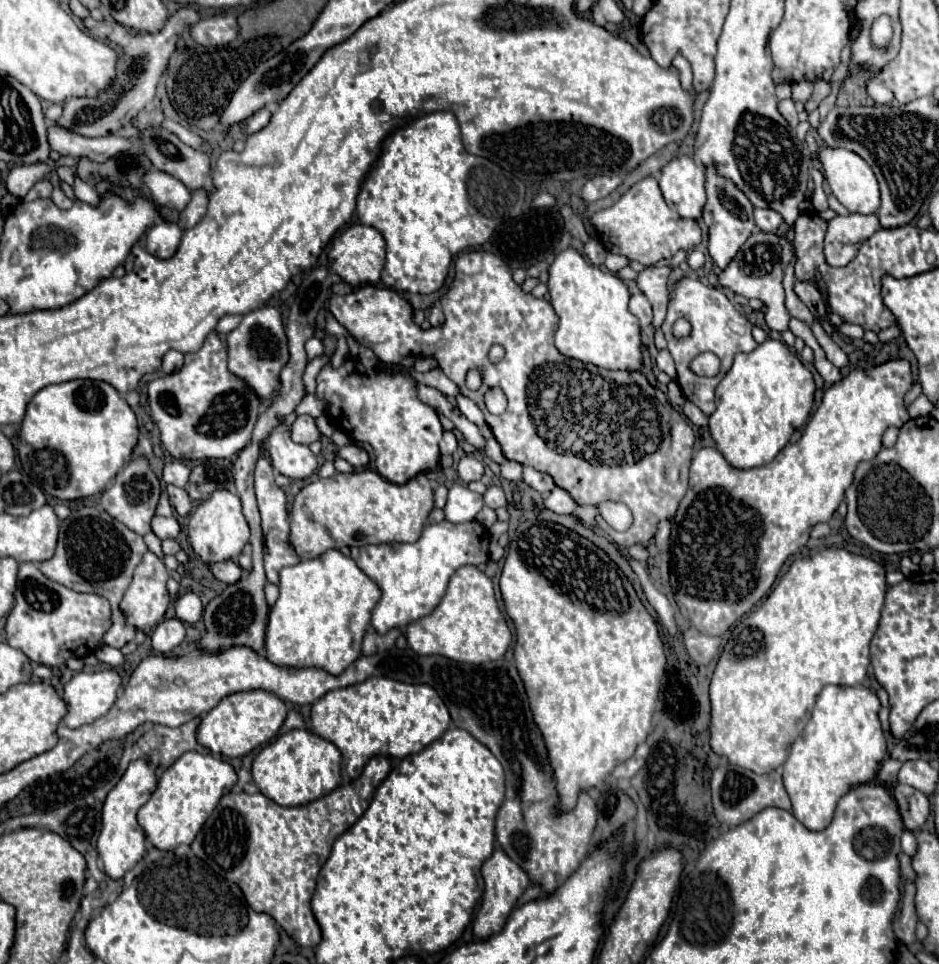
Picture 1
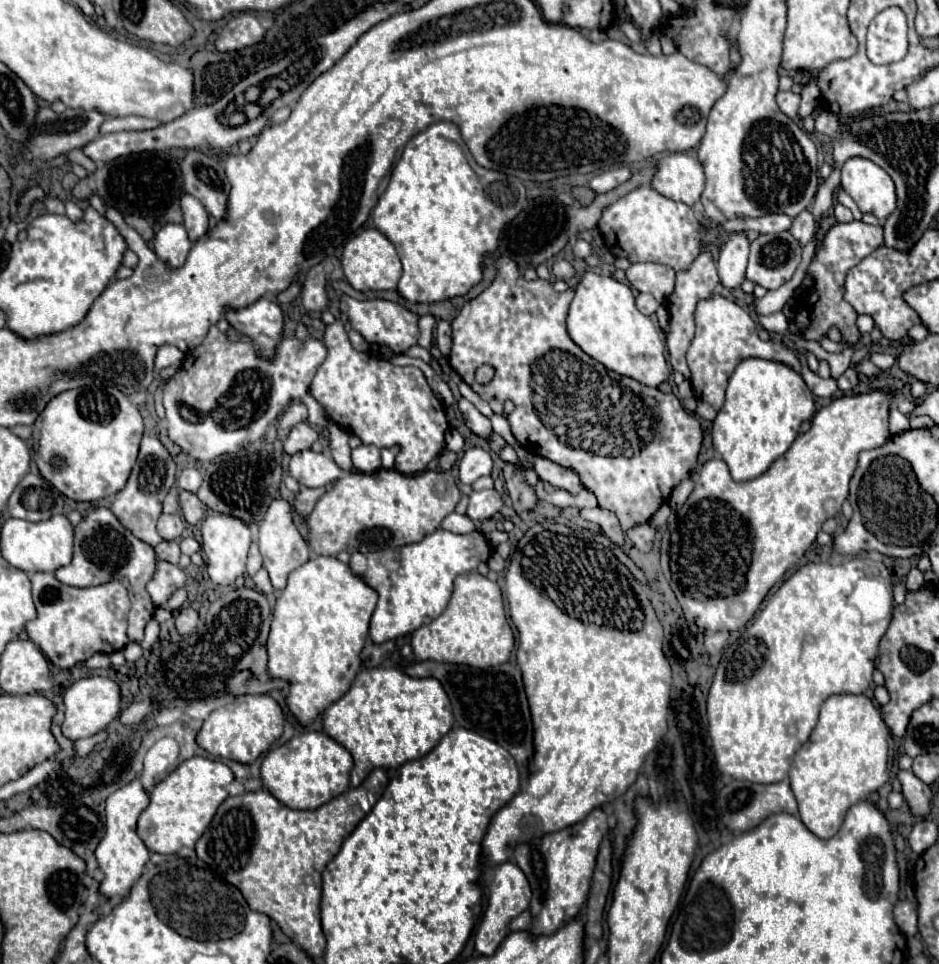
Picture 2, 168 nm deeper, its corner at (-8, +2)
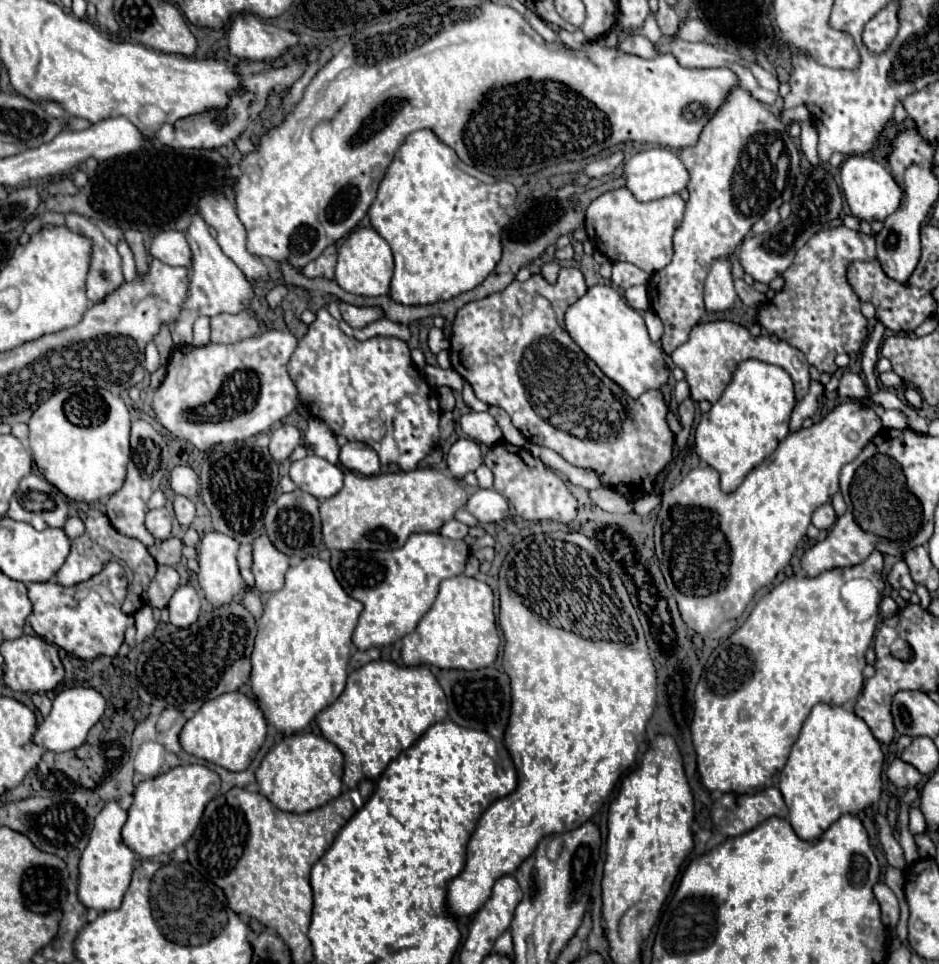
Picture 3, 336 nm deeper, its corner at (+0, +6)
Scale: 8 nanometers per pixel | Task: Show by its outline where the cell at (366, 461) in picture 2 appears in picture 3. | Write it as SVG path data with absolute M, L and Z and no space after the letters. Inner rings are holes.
M347 442L339 452L339 462L347 470L359 472L363 476L379 474L379 456L371 446L363 442Z

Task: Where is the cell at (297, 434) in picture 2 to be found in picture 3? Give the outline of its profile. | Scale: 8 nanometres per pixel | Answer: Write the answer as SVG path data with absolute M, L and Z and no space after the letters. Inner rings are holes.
M283 424L277 430L271 432L271 444L269 452L273 460L283 462L289 458L289 454L301 444L301 432L293 424Z

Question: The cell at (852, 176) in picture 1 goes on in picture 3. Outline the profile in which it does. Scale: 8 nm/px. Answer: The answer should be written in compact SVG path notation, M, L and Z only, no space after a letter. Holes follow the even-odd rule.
M849 156L843 166L841 166L841 182L843 182L843 194L845 200L853 212L853 216L857 216L859 220L865 222L875 222L875 220L885 220L887 216L891 216L901 202L901 186L897 184L897 180L891 176L891 172L875 162L873 158L867 156Z

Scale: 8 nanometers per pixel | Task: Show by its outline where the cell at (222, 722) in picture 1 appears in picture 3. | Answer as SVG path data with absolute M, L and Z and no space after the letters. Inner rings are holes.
M229 692L225 696L217 696L217 700L209 700L209 704L203 704L199 712L185 722L179 742L187 754L217 764L229 772L241 772L259 752L265 742L265 734L267 722L257 702L241 692Z

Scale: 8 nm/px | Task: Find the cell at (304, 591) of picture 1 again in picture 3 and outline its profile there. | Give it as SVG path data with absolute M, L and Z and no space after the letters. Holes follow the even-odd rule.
M311 556L291 566L285 576L285 586L273 592L265 604L263 616L257 620L257 636L251 652L251 692L259 700L259 708L265 720L275 726L283 736L297 734L309 726L309 722L341 692L347 680L347 662L351 648L351 634L357 626L363 604L353 600L341 584L335 580L329 562Z

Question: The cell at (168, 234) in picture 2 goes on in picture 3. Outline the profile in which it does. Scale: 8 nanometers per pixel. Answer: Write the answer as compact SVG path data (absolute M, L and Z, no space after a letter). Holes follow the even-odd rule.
M165 230L159 232L151 242L151 256L169 264L169 266L183 266L191 268L191 252L183 232Z

